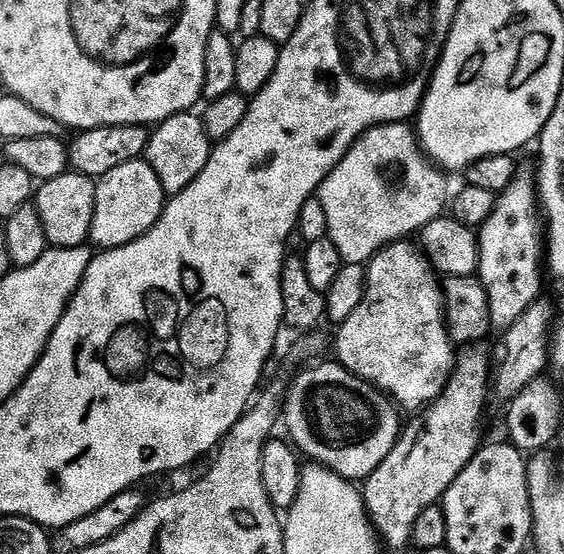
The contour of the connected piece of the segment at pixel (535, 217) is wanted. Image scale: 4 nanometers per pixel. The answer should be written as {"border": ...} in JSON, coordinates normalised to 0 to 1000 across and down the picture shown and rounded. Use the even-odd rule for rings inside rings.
{"border":[[[922,307],[913,325],[879,357],[878,375],[846,417],[846,502],[867,536],[872,592],[908,590],[957,538],[966,496],[966,403],[952,365],[952,323]]]}

